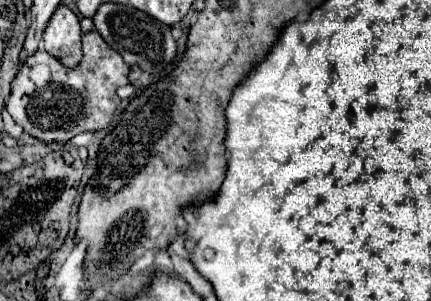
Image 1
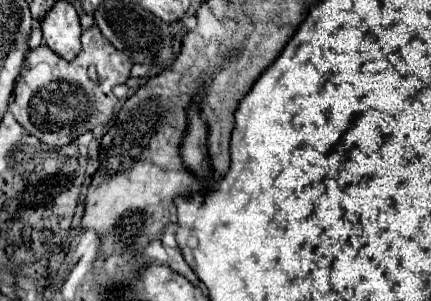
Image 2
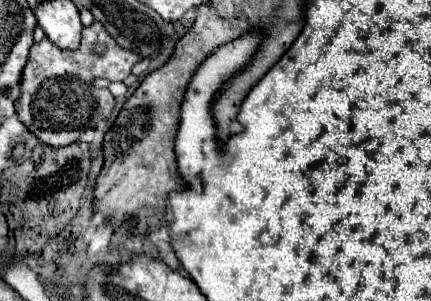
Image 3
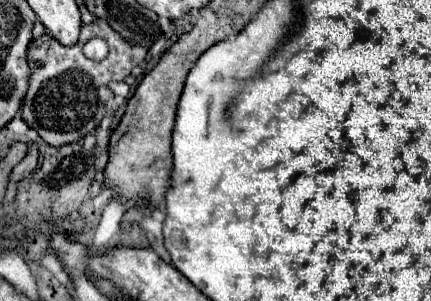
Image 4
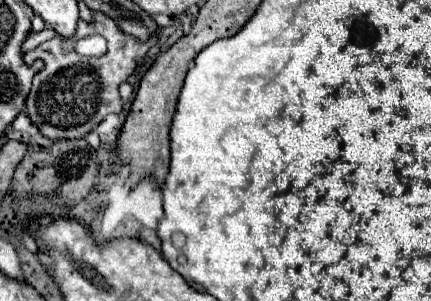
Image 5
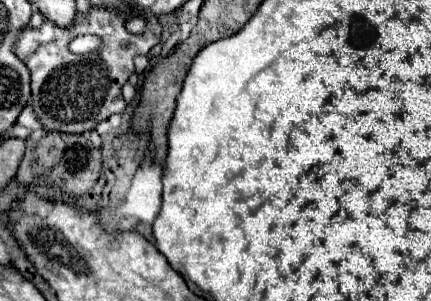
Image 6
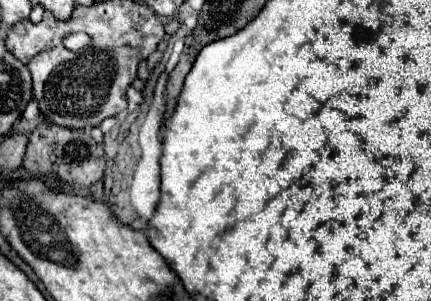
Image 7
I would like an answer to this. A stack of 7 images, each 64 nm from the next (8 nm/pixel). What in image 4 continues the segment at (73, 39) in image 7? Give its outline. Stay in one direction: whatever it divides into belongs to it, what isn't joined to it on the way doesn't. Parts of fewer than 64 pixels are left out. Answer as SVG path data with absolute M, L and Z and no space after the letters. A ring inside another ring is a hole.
M90 38L90 40L82 46L82 52L84 52L88 58L102 60L102 58L108 54L108 44L106 44L106 40L102 40L102 38Z

